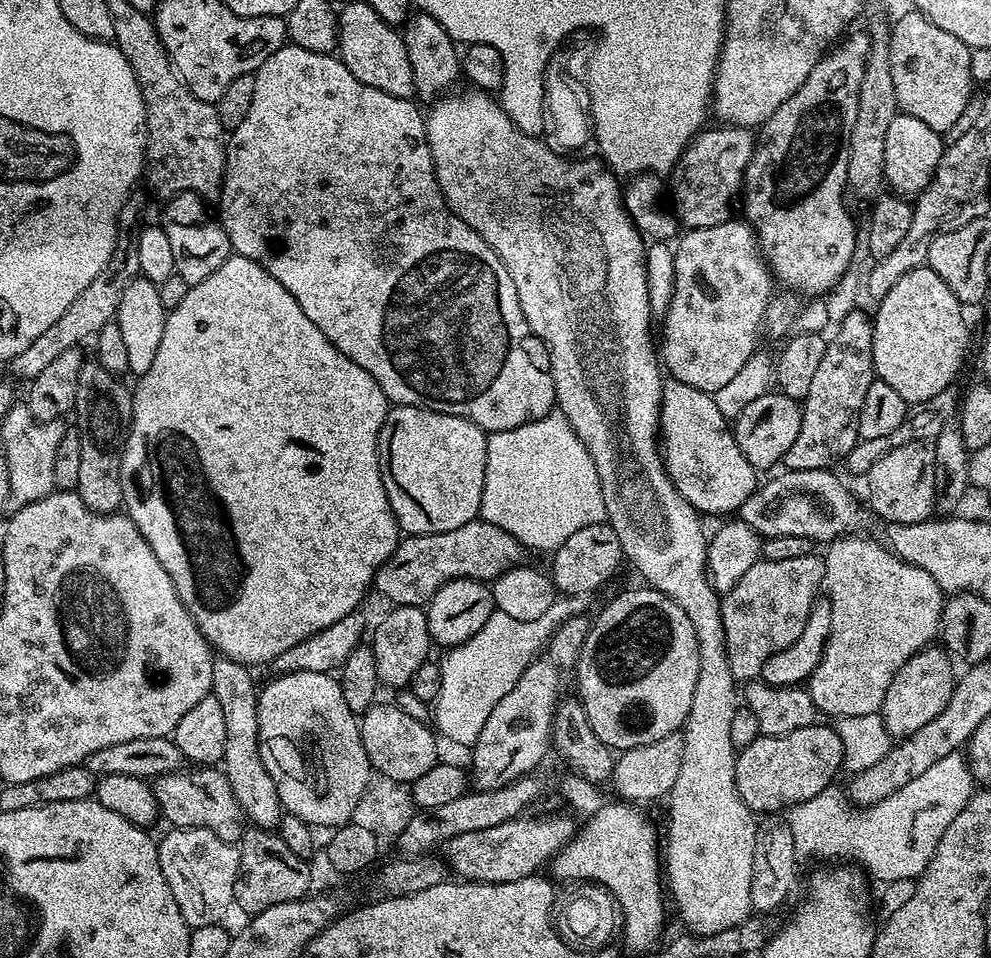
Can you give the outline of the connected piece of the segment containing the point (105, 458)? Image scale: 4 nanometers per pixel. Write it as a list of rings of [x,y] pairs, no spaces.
[[[86,362],[78,374],[78,394],[74,417],[80,425],[82,459],[78,469],[75,491],[79,492],[85,508],[97,514],[112,514],[121,507],[120,453],[126,429],[132,422],[132,392],[123,379],[108,373],[101,364]]]

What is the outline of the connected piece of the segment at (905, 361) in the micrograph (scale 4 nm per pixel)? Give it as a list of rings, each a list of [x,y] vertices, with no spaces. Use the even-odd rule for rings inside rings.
[[[923,267],[923,268],[912,268],[908,273],[906,273],[902,278],[898,278],[898,282],[894,282],[894,286],[891,290],[889,290],[886,295],[884,295],[884,299],[879,301],[878,308],[880,310],[877,312],[876,316],[874,314],[874,325],[873,325],[873,332],[872,332],[872,365],[874,367],[874,372],[879,379],[882,379],[890,384],[894,388],[894,390],[898,390],[901,394],[902,398],[907,400],[907,403],[912,406],[919,406],[924,403],[924,401],[929,400],[930,398],[934,398],[934,394],[938,394],[939,392],[943,392],[945,388],[949,387],[953,383],[952,379],[956,376],[956,371],[960,368],[960,363],[964,360],[964,351],[968,348],[968,328],[964,325],[964,312],[965,309],[961,306],[961,304],[956,301],[954,298],[954,294],[952,291],[948,289],[946,286],[946,282],[942,282],[942,278],[938,278],[938,274],[934,274],[934,270],[930,267]]]

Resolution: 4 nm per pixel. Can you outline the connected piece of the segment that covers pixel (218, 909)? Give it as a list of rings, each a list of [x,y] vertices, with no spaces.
[[[172,828],[158,844],[162,874],[170,886],[170,894],[174,894],[174,902],[178,902],[178,910],[188,923],[189,929],[201,928],[217,923],[220,915],[234,904],[234,886],[236,876],[240,873],[240,850],[236,844],[228,844],[218,834],[205,828]]]

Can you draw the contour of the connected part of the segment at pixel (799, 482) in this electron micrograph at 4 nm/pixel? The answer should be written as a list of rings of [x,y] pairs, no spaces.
[[[815,468],[814,470],[781,471],[781,476],[759,485],[750,498],[746,498],[738,509],[739,519],[749,524],[763,537],[794,534],[810,538],[813,542],[831,542],[851,533],[860,516],[860,508],[848,488],[835,476],[835,471]]]

